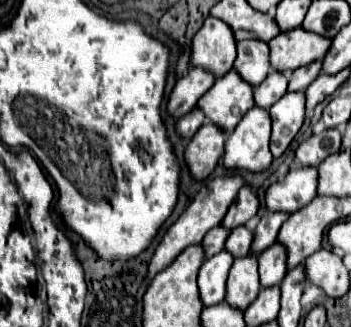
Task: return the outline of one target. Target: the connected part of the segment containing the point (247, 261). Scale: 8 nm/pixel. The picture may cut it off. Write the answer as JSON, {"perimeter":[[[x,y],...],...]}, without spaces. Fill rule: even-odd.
{"perimeter":[[[251,252],[233,262],[229,270],[225,302],[245,310],[257,298],[259,290],[261,290],[261,282],[257,272],[257,254]]]}

